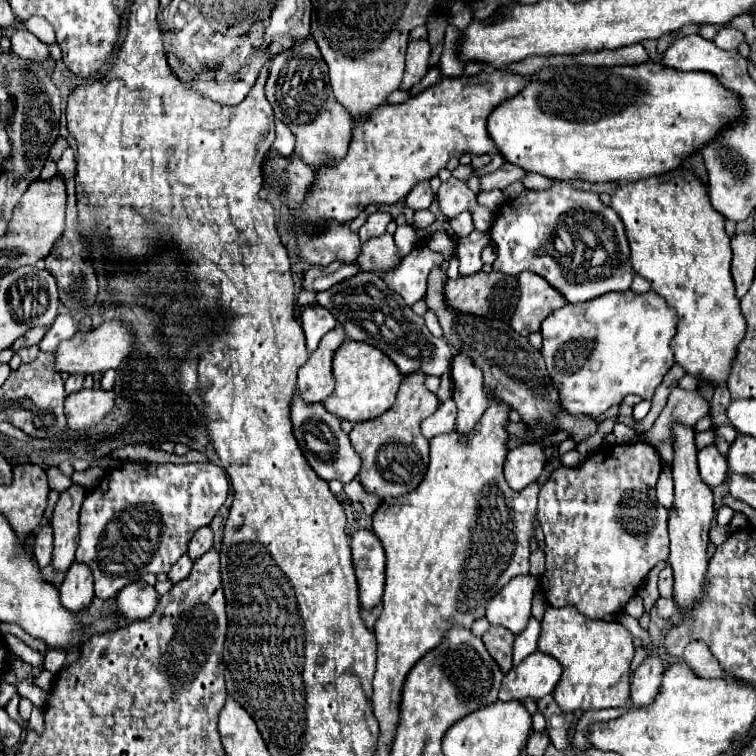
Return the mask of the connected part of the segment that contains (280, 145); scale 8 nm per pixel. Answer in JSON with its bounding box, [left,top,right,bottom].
[273,120,295,156]

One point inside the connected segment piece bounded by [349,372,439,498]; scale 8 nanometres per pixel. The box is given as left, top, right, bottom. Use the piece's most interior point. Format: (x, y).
(395, 455)

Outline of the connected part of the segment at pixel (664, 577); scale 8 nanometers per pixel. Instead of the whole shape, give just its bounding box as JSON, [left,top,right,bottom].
[659,566,673,598]

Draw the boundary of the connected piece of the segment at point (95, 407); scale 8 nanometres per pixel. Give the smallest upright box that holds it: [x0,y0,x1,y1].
[65,390,117,430]

